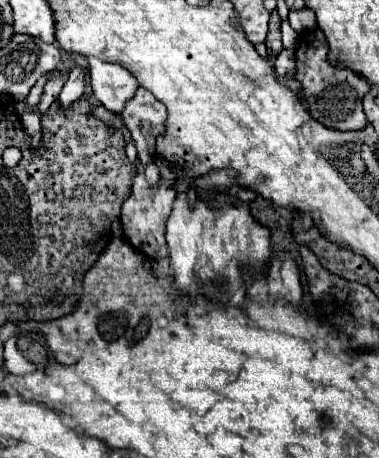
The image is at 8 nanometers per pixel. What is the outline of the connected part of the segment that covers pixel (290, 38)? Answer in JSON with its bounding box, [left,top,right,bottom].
[281,20,297,50]

